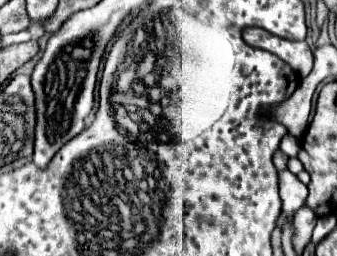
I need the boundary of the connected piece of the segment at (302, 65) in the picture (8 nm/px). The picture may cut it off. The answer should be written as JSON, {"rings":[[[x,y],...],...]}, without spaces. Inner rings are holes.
{"rings":[[[258,27],[244,29],[244,41],[252,47],[260,47],[264,51],[278,55],[294,71],[298,71],[300,77],[306,77],[314,67],[314,55],[312,55],[312,49],[308,47],[306,41],[282,39],[278,35],[268,33],[266,29],[258,29]]]}

